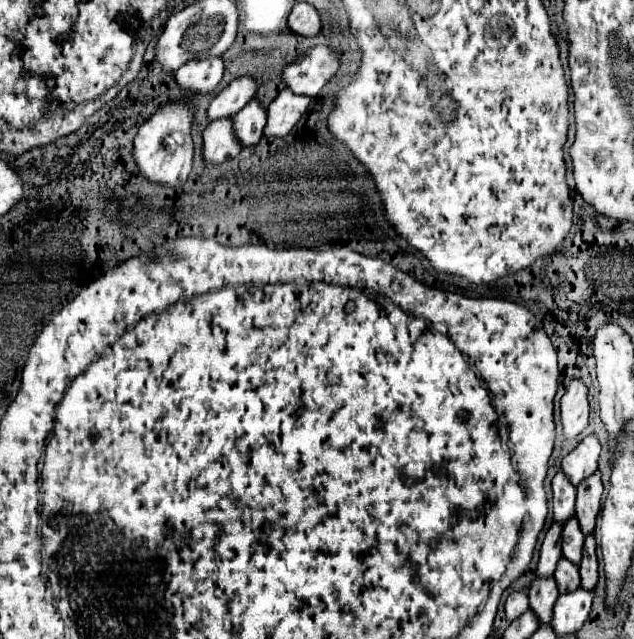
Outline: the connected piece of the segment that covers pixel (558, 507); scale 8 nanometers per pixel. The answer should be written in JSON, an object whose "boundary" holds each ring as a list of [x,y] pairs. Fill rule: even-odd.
{"boundary":[[[558,471],[552,479],[552,503],[554,503],[554,521],[566,521],[574,515],[574,497],[576,487],[570,483],[570,479]]]}

